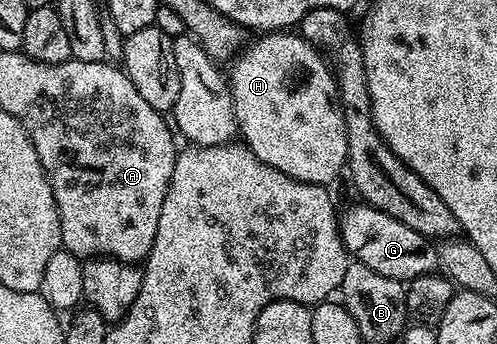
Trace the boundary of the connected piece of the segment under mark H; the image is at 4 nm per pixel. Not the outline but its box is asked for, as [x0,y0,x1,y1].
[228,29,348,185]

